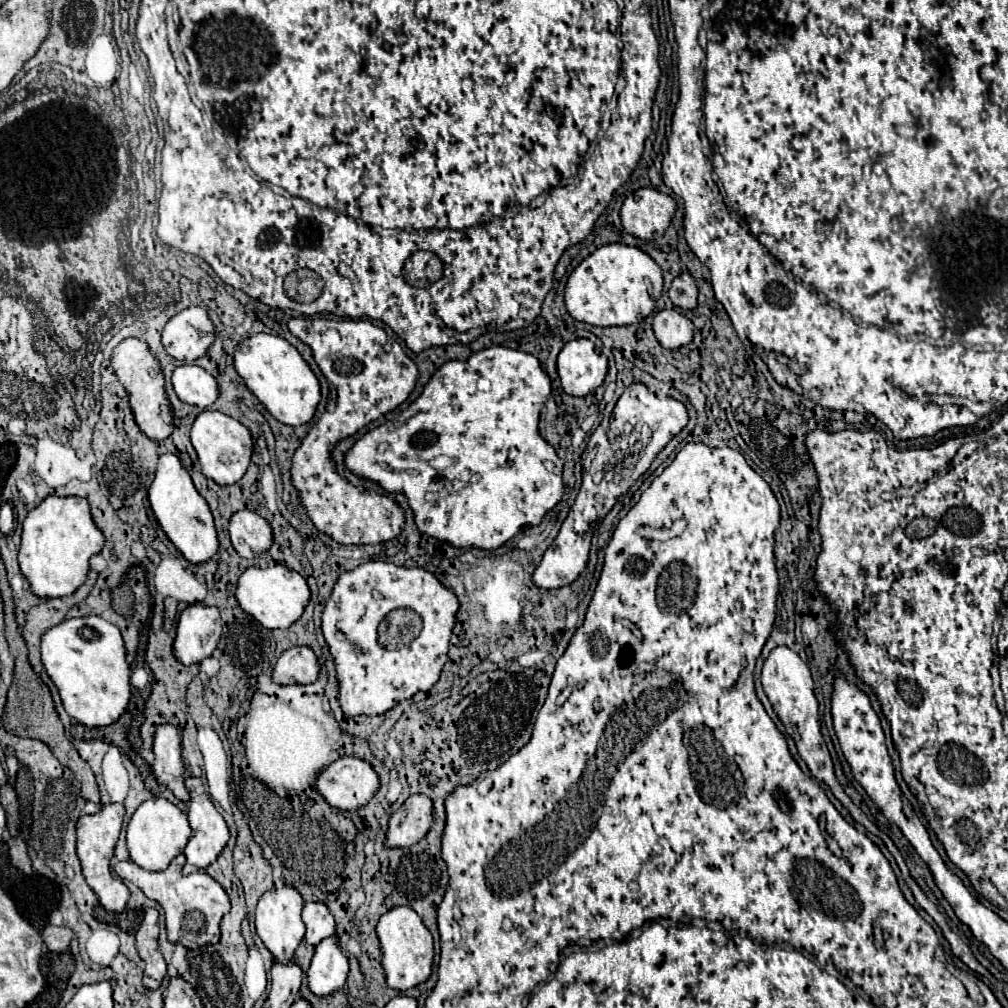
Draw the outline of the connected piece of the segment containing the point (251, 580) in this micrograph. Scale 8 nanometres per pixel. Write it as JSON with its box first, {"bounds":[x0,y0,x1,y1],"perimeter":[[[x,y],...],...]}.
{"bounds":[235,566,311,630],"perimeter":[[[251,566],[239,576],[237,590],[235,590],[235,598],[243,608],[243,612],[253,616],[261,626],[269,630],[289,628],[303,614],[309,596],[311,592],[307,580],[299,572],[287,570],[285,566],[269,566],[269,568]]]}

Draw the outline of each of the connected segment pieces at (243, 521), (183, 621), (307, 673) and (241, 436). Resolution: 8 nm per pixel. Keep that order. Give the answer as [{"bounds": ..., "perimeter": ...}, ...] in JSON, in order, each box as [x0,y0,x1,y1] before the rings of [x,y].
[{"bounds":[229,510,271,558],"perimeter":[[[251,510],[235,512],[229,520],[231,544],[241,558],[255,558],[271,548],[271,526]]]},{"bounds":[173,604,221,666],"perimeter":[[[191,604],[177,622],[177,634],[173,640],[173,654],[183,666],[199,664],[209,658],[217,648],[221,636],[219,612],[211,606]]]},{"bounds":[271,646,319,686],"perimeter":[[[295,646],[285,650],[271,672],[271,678],[275,684],[287,686],[287,684],[311,684],[319,676],[319,664],[311,648],[307,646]]]},{"bounds":[191,412,253,486],"perimeter":[[[201,412],[191,426],[191,444],[197,452],[197,462],[205,478],[213,480],[219,486],[231,486],[243,478],[247,472],[251,454],[253,454],[253,438],[249,430],[237,422],[235,418],[221,412]]]}]

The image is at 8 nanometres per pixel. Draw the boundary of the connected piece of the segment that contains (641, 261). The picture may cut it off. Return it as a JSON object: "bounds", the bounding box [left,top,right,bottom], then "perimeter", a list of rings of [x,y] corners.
{"bounds":[565,244,663,326],"perimeter":[[[607,244],[585,258],[569,276],[565,306],[569,314],[591,326],[629,326],[647,318],[663,290],[661,268],[643,250],[625,244]]]}

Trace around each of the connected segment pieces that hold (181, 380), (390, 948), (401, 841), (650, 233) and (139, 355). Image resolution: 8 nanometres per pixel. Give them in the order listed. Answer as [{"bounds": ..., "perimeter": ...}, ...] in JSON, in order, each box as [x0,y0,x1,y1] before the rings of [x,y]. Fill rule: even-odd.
[{"bounds":[171,364,219,408],"perimeter":[[[183,364],[175,368],[171,376],[171,384],[183,404],[207,408],[219,396],[215,378],[195,364]]]},{"bounds":[377,906,433,990],"perimeter":[[[397,906],[383,914],[377,922],[377,940],[381,946],[381,966],[385,972],[385,980],[389,988],[395,990],[409,990],[421,982],[425,982],[431,976],[431,964],[433,964],[433,938],[421,918],[411,912],[411,908]]]},{"bounds":[385,794,433,848],"perimeter":[[[425,794],[409,796],[399,810],[389,818],[385,832],[385,846],[407,848],[417,844],[431,826],[433,802]]]},{"bounds":[621,188,677,240],"perimeter":[[[641,188],[629,194],[621,206],[623,228],[641,240],[655,240],[665,234],[677,204],[655,188]]]},{"bounds":[109,338,173,442],"perimeter":[[[137,338],[123,340],[113,350],[111,360],[109,360],[109,366],[113,368],[115,376],[119,378],[119,382],[123,384],[123,388],[129,394],[129,408],[131,408],[131,412],[135,416],[135,422],[137,422],[139,430],[149,440],[155,440],[155,442],[165,440],[173,432],[171,416],[169,416],[169,420],[165,418],[167,416],[167,410],[165,408],[169,406],[169,402],[167,402],[165,388],[163,388],[163,374],[161,374],[159,362],[151,354],[151,350],[145,346],[145,342],[143,340],[137,340]]]}]

